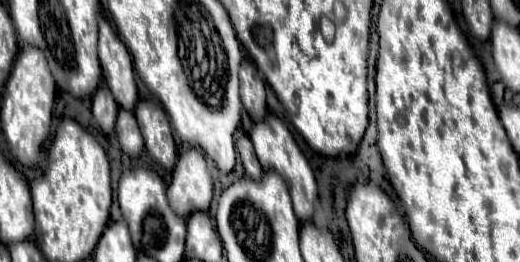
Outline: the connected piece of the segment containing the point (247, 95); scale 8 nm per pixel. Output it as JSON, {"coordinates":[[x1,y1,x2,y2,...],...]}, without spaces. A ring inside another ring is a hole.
{"coordinates":[[243,59,239,77,241,77,241,103,243,103,245,111,249,113,249,117,253,121,263,121,267,115,265,83,259,77,257,67,249,59]]}

